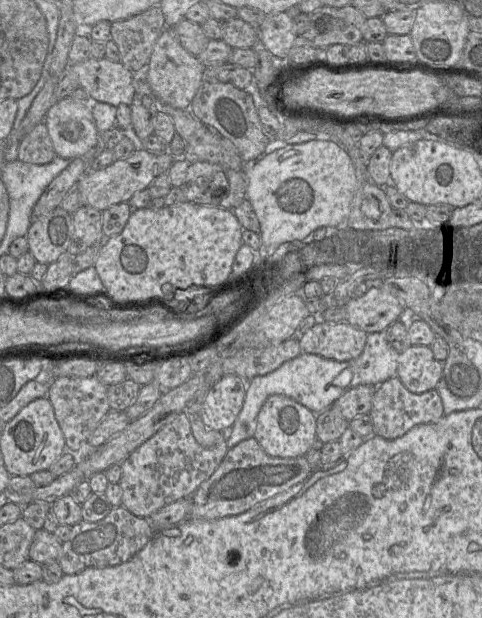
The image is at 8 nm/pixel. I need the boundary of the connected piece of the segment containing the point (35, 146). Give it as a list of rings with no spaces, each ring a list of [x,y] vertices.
[[[40,122],[20,142],[18,160],[31,164],[47,164],[56,153],[45,122]]]

